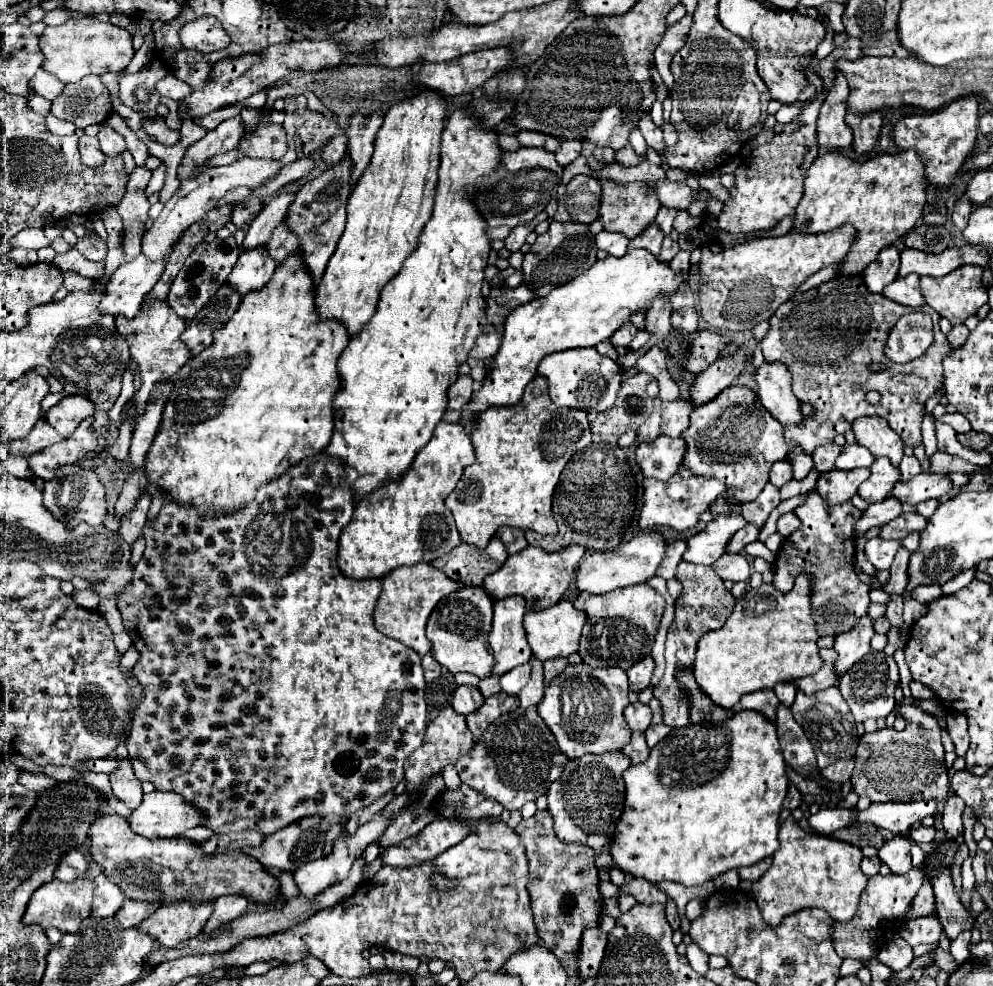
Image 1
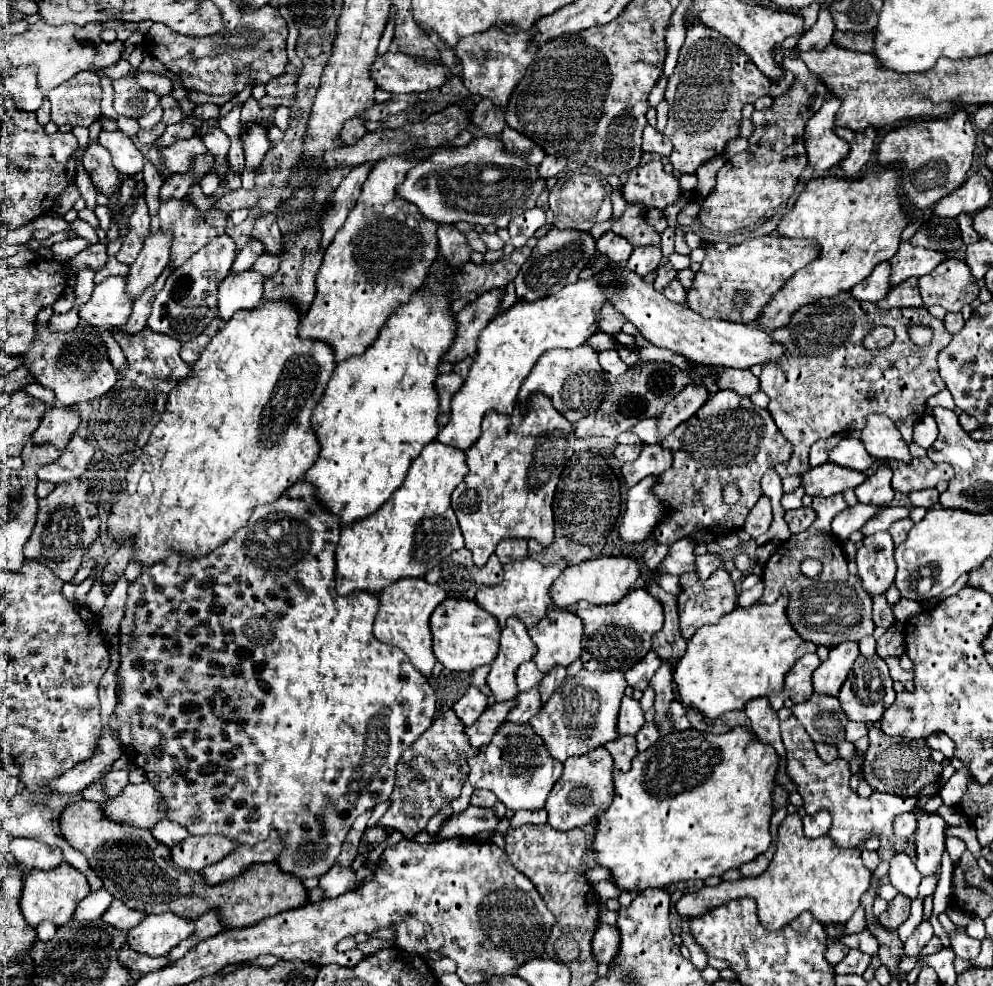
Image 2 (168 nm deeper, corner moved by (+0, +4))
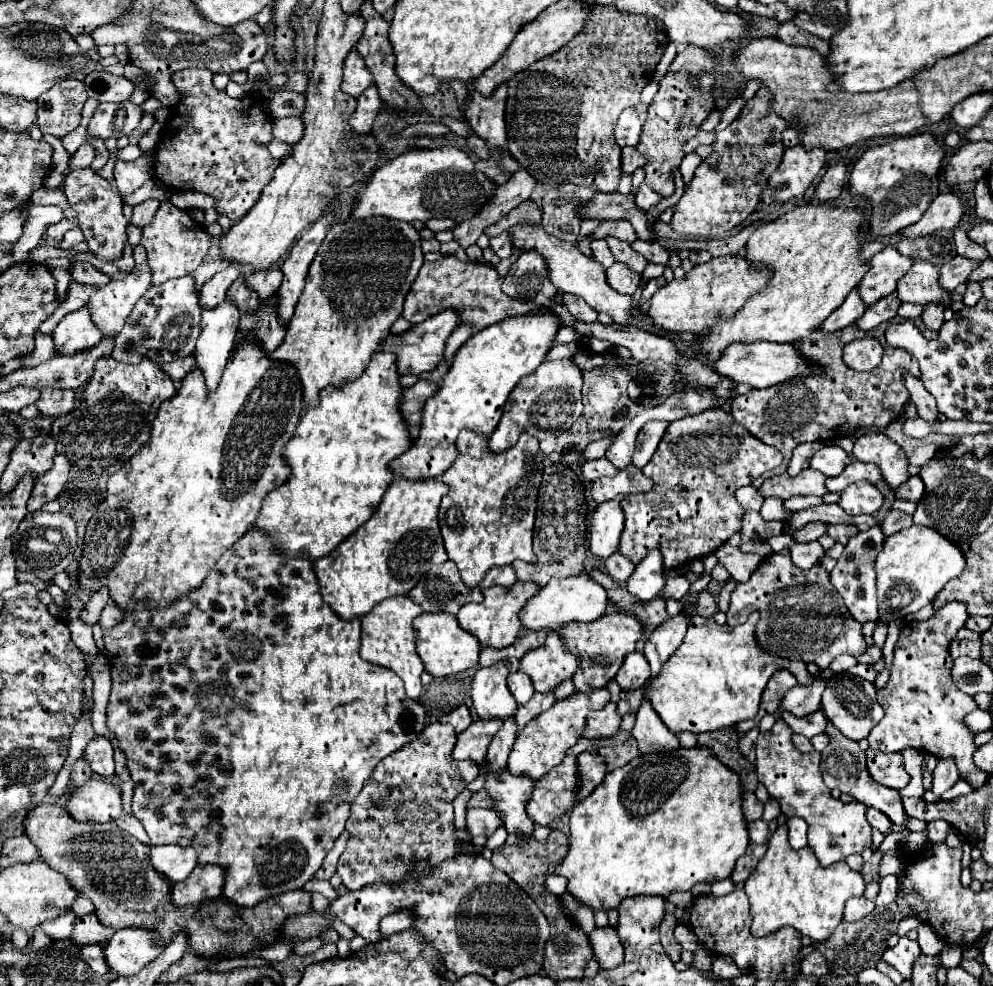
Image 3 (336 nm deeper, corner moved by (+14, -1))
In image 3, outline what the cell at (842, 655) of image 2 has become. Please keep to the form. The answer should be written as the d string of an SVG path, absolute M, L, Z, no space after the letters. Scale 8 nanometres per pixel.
M819 675L813 677L811 687L801 687L795 685L793 689L789 689L781 701L779 711L787 711L795 717L805 717L809 713L815 713L821 709L821 695L825 691L825 681L819 679Z

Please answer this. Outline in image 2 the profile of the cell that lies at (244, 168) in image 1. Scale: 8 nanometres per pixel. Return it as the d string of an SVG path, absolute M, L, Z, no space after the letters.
M171 230L151 232L143 242L137 260L131 264L127 292L137 298L163 272L171 254Z

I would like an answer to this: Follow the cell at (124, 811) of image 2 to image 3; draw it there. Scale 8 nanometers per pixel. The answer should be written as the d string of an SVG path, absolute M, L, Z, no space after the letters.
M91 779L71 793L65 809L77 821L109 823L123 813L121 791L117 785L105 783L103 779Z

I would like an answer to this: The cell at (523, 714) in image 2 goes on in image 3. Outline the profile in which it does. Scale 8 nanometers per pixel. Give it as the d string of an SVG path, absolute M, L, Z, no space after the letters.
M507 719L501 727L501 731L493 737L489 751L487 751L487 763L489 773L501 773L507 767L507 757L511 753L511 747L517 737L517 725L513 719Z

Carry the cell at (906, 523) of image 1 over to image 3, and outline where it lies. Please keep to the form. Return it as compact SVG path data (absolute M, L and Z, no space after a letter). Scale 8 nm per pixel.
M827 525L827 535L833 537L835 541L839 541L841 545L847 545L849 537L853 537L857 533L855 525Z

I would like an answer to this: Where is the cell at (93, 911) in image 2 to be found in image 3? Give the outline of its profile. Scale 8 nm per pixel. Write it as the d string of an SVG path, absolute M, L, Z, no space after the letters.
M69 911L53 921L47 921L41 925L41 931L47 933L51 939L69 939L71 931L73 931L73 923L75 923L75 913Z

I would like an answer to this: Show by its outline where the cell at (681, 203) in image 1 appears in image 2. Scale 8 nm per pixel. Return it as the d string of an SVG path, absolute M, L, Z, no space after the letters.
M651 160L651 162L639 164L635 170L629 172L629 180L623 188L623 196L627 202L643 202L647 208L667 208L669 204L681 198L681 186L673 174L663 170L663 164L659 160Z

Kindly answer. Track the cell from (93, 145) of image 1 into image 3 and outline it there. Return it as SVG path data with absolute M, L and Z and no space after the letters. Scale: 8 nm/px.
M77 169L71 171L64 182L64 192L77 213L75 221L85 235L85 243L91 253L95 253L103 261L117 261L123 255L123 247L127 243L127 219L123 215L123 199L113 183L99 177L93 169Z

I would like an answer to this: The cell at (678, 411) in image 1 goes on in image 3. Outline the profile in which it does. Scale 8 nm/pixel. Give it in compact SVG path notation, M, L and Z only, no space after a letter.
M601 437L601 439L593 441L593 443L589 443L589 445L583 449L581 457L583 457L585 461L589 461L589 459L601 459L601 457L605 455L607 447L611 445L611 441L613 441L613 437Z

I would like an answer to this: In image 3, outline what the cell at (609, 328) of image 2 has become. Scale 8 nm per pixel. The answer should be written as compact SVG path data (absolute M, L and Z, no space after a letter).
M561 293L561 303L567 307L567 311L569 311L575 319L587 321L587 323L597 321L597 311L593 311L593 307L589 307L581 297L569 295L569 293Z

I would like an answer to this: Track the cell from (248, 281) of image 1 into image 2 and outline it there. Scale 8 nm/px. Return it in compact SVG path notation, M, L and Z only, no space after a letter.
M255 270L229 274L219 284L217 306L221 320L229 320L241 308L255 308L263 298L263 280L263 274L255 274Z

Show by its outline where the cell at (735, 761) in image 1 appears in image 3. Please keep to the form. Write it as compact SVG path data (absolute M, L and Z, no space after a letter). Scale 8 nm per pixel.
M699 747L699 749L677 749L669 753L649 753L649 755L637 755L629 765L611 771L605 775L601 785L583 801L579 801L573 811L571 811L571 835L569 835L569 853L561 861L561 865L555 867L555 875L563 875L567 879L567 893L571 893L581 905L591 907L591 909L617 909L619 903L625 897L633 895L661 895L669 897L675 891L689 891L697 883L715 883L721 879L727 879L735 867L735 861L745 853L749 845L749 835L747 835L747 823L741 811L741 787L739 787L739 777L727 769L709 749Z

